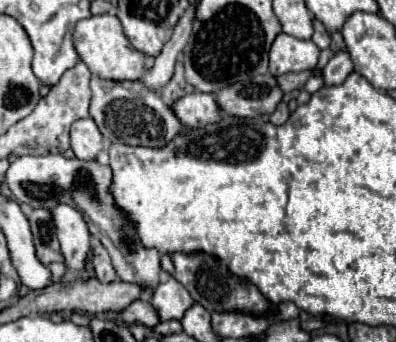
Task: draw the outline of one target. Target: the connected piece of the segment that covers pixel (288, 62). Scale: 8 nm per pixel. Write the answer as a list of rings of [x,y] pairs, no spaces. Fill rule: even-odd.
[[[280,32],[270,48],[270,74],[312,70],[318,64],[318,46],[312,40],[300,40]]]

